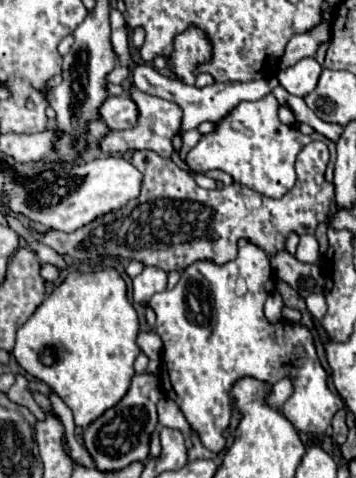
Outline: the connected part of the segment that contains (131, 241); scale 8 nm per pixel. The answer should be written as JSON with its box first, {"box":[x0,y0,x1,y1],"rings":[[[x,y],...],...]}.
{"box":[31,141,335,272],"rings":[[[322,141],[307,144],[297,156],[297,182],[279,200],[261,196],[237,182],[223,190],[203,190],[195,186],[191,174],[183,172],[171,158],[161,158],[151,150],[133,152],[131,164],[143,172],[141,194],[129,200],[127,206],[99,216],[97,220],[81,226],[79,230],[65,234],[59,230],[31,230],[37,242],[51,246],[59,254],[67,254],[77,262],[91,262],[105,256],[119,260],[137,260],[143,266],[157,266],[165,272],[183,272],[195,260],[211,260],[215,264],[227,264],[235,260],[239,240],[245,238],[257,248],[263,248],[267,256],[285,248],[285,240],[291,232],[315,234],[317,224],[329,218],[335,184],[325,180],[325,165],[330,152]]]}

